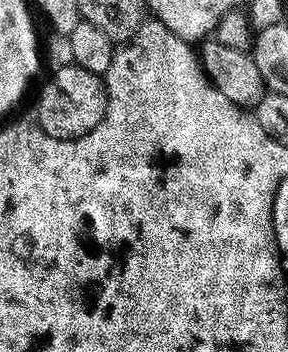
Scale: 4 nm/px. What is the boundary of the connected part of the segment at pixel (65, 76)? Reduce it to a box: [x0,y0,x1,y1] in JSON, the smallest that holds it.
[37,64,106,141]

